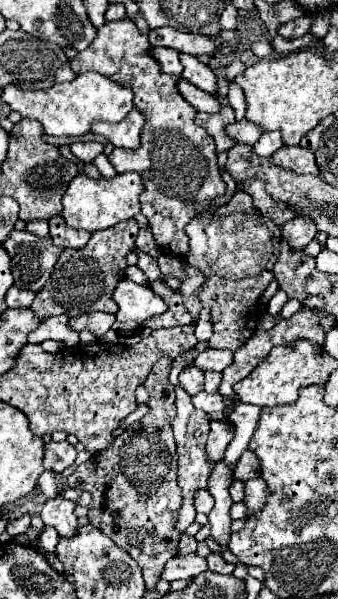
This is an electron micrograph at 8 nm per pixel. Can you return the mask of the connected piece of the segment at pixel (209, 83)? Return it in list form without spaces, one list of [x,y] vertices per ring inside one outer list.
[[[180,54],[180,60],[182,60],[182,66],[184,66],[182,78],[186,78],[188,82],[192,82],[194,86],[198,86],[198,88],[202,88],[206,92],[216,92],[218,90],[216,76],[214,76],[214,72],[206,64],[198,62],[190,54]]]

